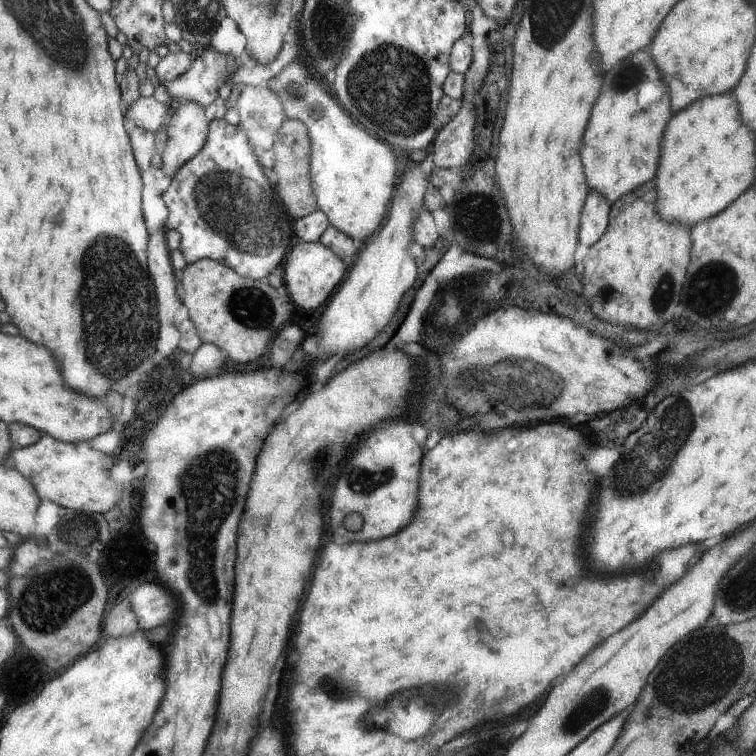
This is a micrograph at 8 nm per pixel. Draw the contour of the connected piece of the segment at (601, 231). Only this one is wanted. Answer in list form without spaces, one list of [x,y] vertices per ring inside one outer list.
[[[596,190],[589,192],[581,216],[582,245],[593,247],[609,229],[613,204]]]

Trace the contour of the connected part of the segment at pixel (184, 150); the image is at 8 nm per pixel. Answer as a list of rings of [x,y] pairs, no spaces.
[[[183,101],[181,106],[173,111],[171,119],[168,121],[167,142],[162,154],[162,170],[167,177],[173,178],[174,174],[187,162],[193,159],[203,147],[209,137],[209,127],[211,121],[206,116],[205,108],[198,102]]]

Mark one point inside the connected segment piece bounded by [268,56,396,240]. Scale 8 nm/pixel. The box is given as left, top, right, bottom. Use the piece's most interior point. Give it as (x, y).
(353, 174)

